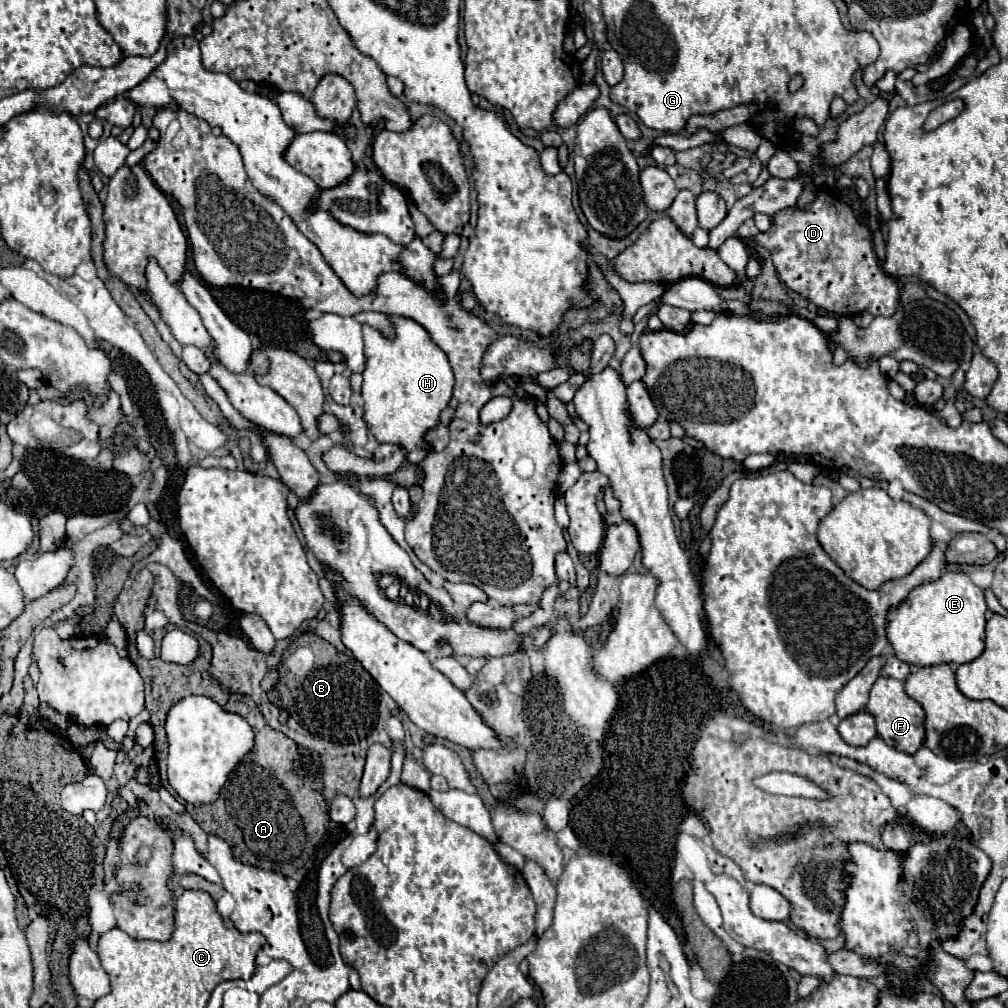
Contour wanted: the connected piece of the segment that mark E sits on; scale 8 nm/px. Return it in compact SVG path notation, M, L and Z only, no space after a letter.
M947 571L939 579L913 587L913 591L887 613L887 639L903 663L927 667L937 663L971 663L985 649L987 605L983 589L965 573Z

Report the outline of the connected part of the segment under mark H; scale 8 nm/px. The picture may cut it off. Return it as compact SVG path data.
M389 315L389 323L395 329L395 337L389 339L383 331L363 325L367 369L363 371L363 401L365 421L371 425L371 433L379 443L397 443L407 449L407 461L419 463L431 449L423 441L423 433L439 423L439 413L447 407L453 395L453 371L447 355L431 341L431 335L417 321L409 317Z

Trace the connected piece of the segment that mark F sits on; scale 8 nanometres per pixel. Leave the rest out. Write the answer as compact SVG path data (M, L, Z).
M879 675L879 679L875 681L875 685L873 685L873 689L871 689L871 697L869 697L869 701L867 701L865 711L875 717L877 735L879 735L889 747L913 755L913 753L923 745L923 737L925 737L925 729L923 729L925 711L923 711L923 707L921 707L915 699L911 699L911 697L905 693L901 681Z

